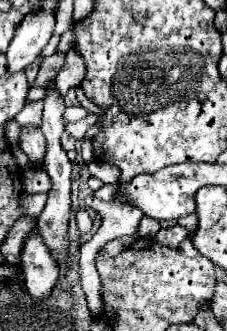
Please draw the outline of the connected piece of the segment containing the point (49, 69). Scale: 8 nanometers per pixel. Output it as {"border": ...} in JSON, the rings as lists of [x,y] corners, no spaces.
{"border":[[[53,54],[53,56],[45,58],[43,64],[41,64],[41,68],[39,68],[35,86],[45,86],[49,82],[49,78],[53,78],[61,70],[63,62],[65,62],[65,56],[63,54]]]}

